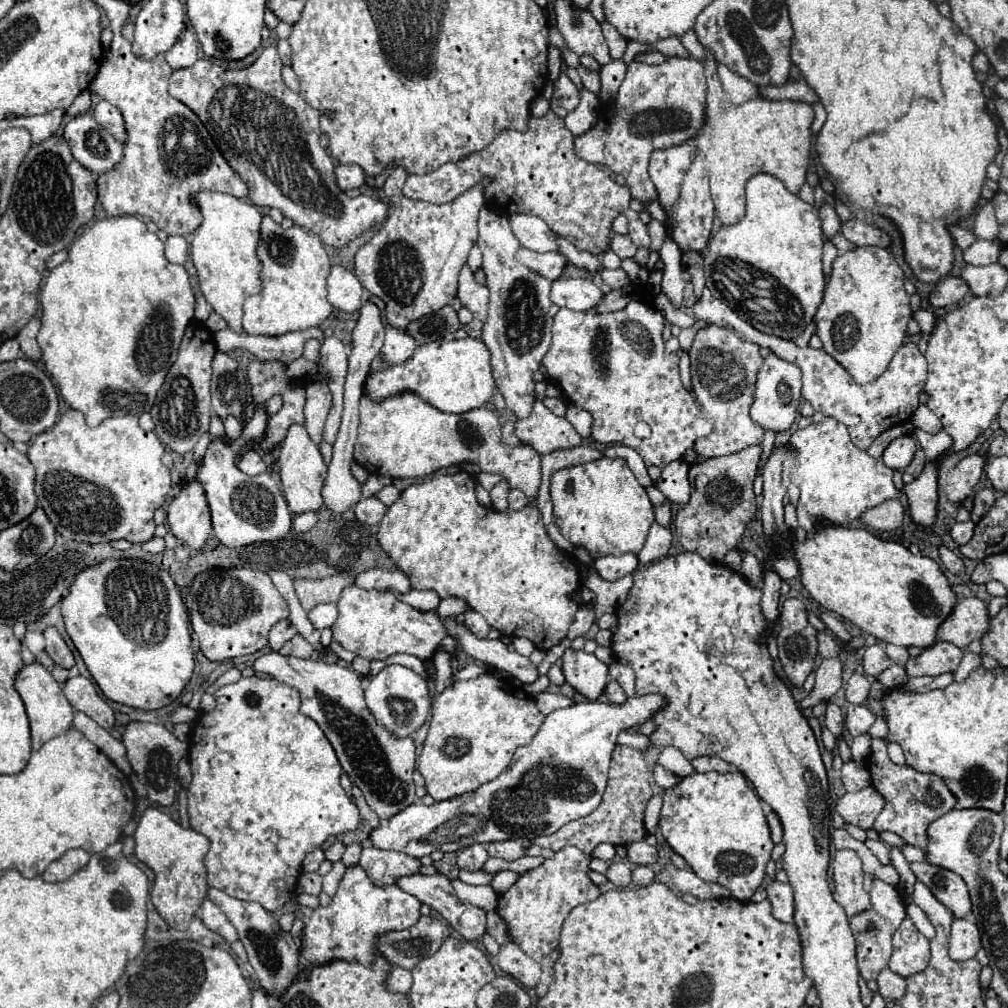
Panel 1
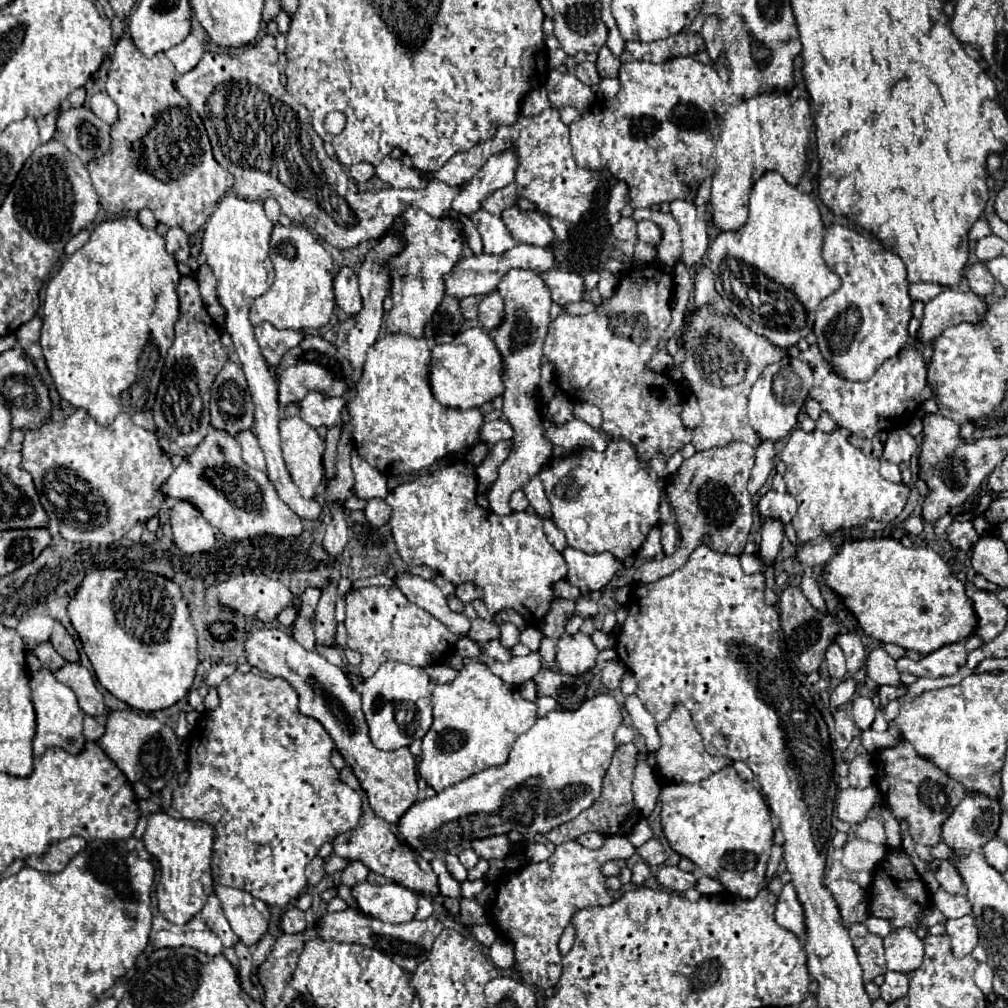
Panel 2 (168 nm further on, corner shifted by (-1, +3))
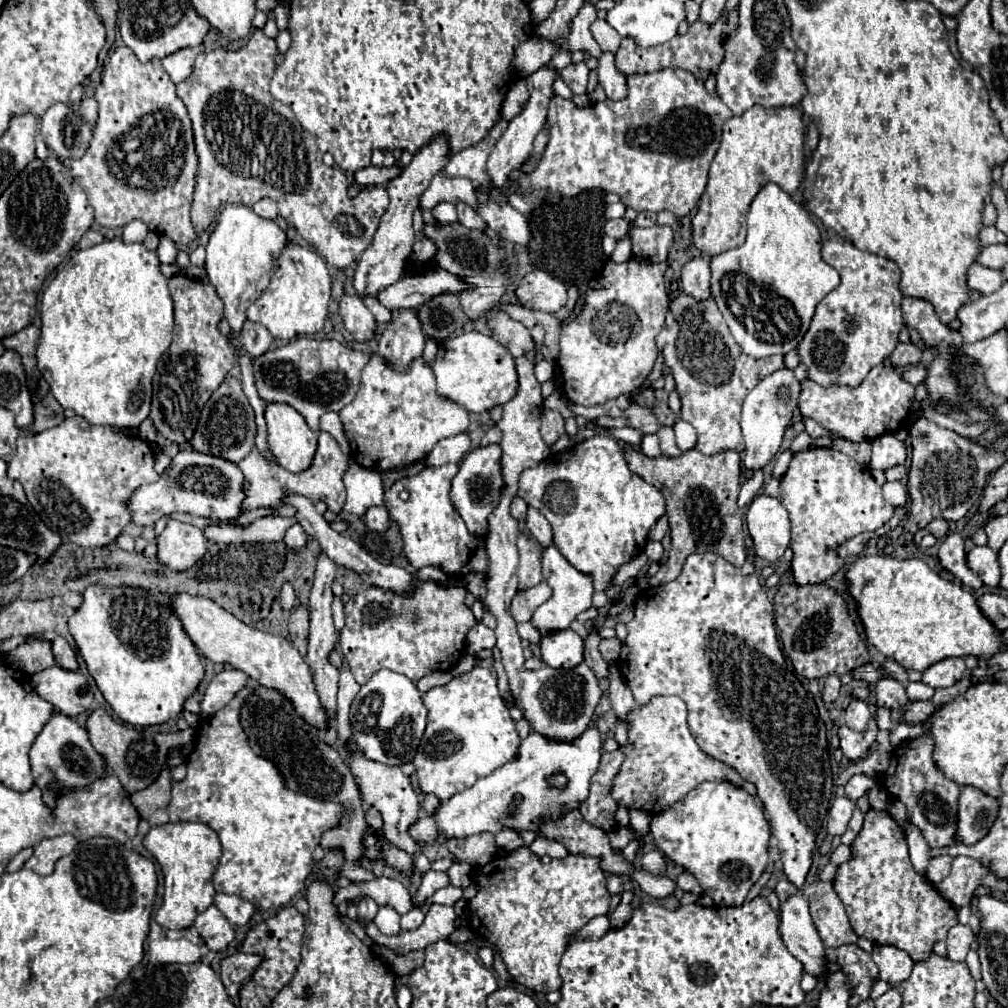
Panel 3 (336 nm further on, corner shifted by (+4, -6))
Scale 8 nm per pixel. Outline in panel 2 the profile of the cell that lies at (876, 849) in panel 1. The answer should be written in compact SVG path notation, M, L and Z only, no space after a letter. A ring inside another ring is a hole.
M864 818L862 822L856 824L856 836L874 844L884 844L886 834L884 834L884 824L878 818Z

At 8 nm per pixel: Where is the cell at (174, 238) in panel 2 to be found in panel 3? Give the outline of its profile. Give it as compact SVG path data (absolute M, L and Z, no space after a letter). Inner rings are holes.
M161 237L159 247L157 247L157 255L161 263L175 263L177 259L177 247L169 237Z

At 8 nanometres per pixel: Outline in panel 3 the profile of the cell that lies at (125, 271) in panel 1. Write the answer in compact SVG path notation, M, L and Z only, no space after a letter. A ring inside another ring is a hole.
M121 237L105 239L103 243L89 247L89 249L79 249L75 255L69 259L69 263L55 275L55 279L49 283L49 287L43 291L41 299L41 339L37 345L37 365L39 371L43 373L45 381L51 387L53 397L61 403L63 409L73 409L77 415L85 417L91 425L113 425L121 429L135 429L141 425L143 419L149 417L149 405L151 405L151 379L155 375L155 367L159 357L167 351L171 345L171 335L173 335L173 301L169 295L169 289L165 285L165 277L161 273L161 263L155 251L149 251L143 243L125 243Z

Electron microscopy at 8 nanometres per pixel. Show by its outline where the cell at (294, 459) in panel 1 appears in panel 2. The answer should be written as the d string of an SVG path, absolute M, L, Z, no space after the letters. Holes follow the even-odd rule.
M298 414L280 420L280 438L284 462L292 480L296 480L302 496L314 496L324 482L324 440L316 428L306 424Z

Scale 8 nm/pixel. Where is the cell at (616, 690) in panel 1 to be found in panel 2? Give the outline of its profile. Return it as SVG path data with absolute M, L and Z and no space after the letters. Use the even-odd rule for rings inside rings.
M616 658L608 660L606 668L602 668L602 684L608 686L610 690L618 688L620 686L620 676L624 674L624 670L626 670L626 666L620 660L616 660Z

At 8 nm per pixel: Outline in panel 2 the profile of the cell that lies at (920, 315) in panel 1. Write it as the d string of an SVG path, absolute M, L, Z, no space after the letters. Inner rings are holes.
M942 290L924 306L924 318L918 330L918 340L930 344L944 328L960 322L978 322L988 312L988 304L970 290Z

